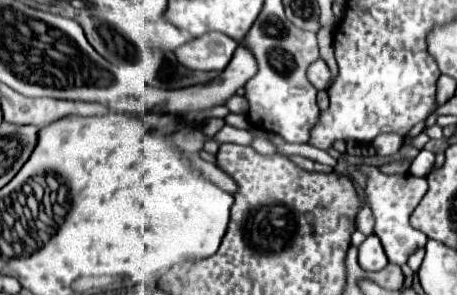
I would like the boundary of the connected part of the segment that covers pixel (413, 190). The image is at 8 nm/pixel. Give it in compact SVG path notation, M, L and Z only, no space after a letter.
M367 164L357 166L357 172L365 178L365 200L375 218L375 236L381 240L389 262L403 266L407 258L427 242L427 236L409 224L411 212L427 192L427 180L413 174L383 174L377 166Z

